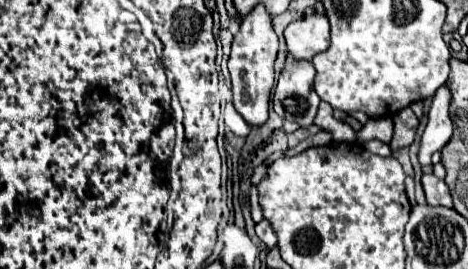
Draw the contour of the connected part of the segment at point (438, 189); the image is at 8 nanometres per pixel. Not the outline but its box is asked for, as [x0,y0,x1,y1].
[422,175,452,207]

